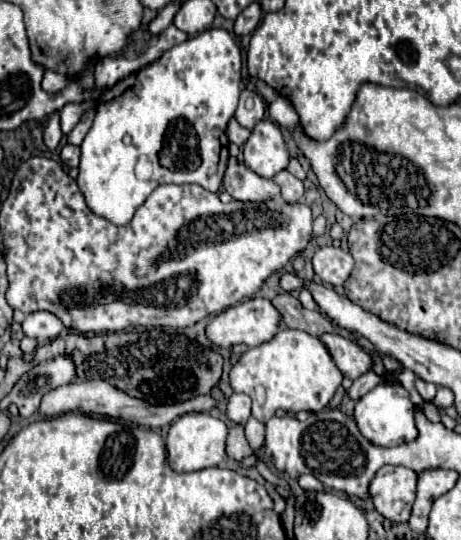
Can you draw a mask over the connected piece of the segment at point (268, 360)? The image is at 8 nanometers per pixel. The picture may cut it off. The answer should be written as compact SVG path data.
M283 328L271 342L249 348L229 374L231 388L251 396L253 416L263 424L269 422L279 408L289 412L321 412L335 396L341 380L343 374L333 362L327 346L317 336L291 328Z

